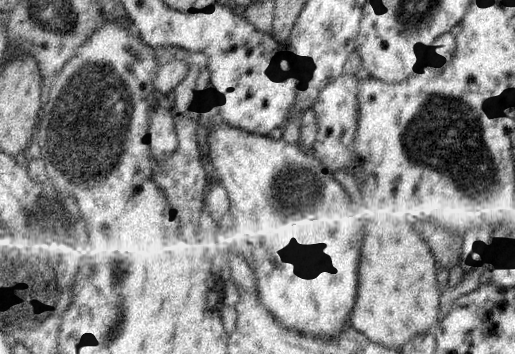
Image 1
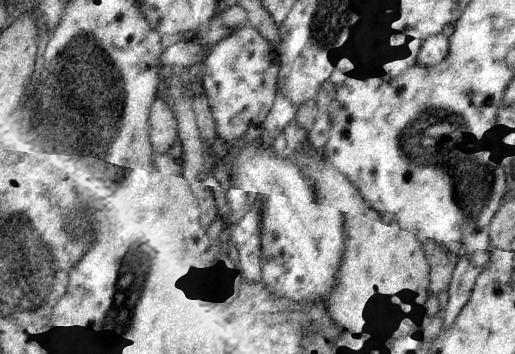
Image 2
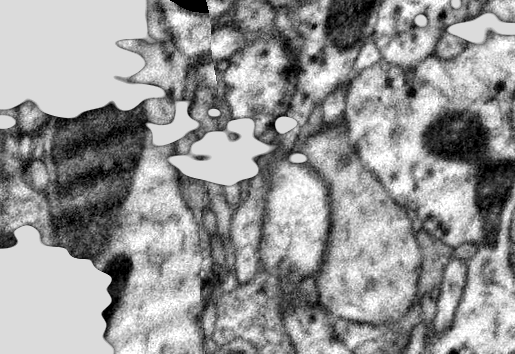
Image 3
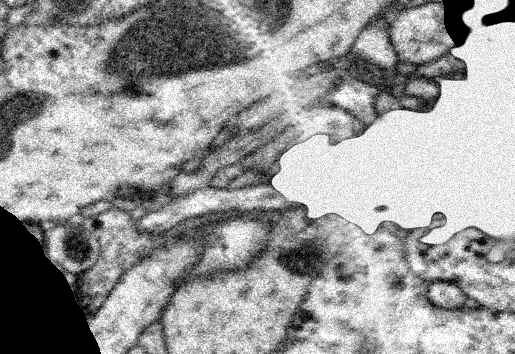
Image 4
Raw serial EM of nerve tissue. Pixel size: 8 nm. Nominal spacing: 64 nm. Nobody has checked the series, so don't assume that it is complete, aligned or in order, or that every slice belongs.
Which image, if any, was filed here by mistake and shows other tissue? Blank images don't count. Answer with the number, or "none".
none

